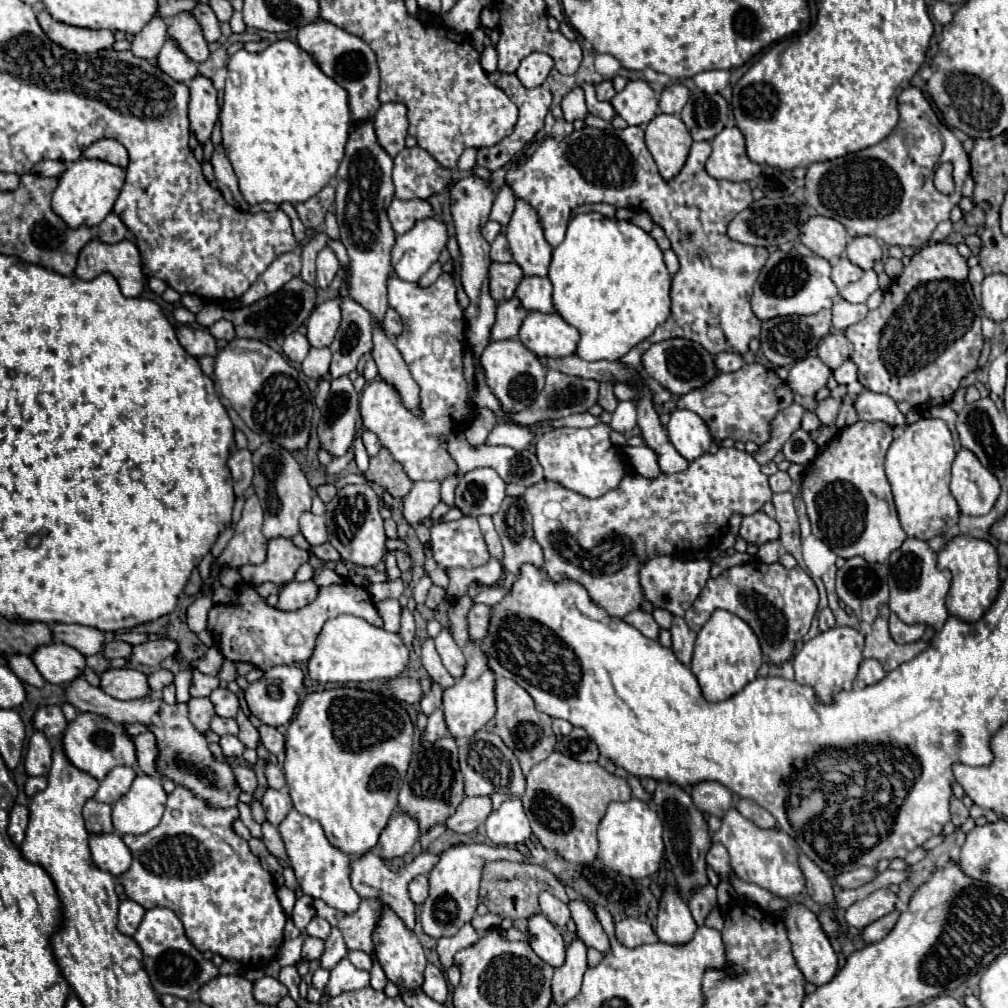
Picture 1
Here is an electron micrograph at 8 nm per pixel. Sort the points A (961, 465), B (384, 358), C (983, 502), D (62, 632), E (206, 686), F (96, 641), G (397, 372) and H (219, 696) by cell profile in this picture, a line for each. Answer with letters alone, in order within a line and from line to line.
A C
B G
D F
E
H

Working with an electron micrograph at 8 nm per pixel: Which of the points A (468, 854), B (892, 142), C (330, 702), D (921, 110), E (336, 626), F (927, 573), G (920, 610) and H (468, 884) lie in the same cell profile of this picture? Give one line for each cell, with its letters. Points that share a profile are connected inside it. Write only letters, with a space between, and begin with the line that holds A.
A H
B D
C
E
F G

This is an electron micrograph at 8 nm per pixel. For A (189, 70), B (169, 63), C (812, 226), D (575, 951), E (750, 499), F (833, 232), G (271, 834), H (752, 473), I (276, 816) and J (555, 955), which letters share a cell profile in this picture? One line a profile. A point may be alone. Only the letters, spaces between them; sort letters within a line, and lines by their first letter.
A B
C F
D
E H
G
I
J

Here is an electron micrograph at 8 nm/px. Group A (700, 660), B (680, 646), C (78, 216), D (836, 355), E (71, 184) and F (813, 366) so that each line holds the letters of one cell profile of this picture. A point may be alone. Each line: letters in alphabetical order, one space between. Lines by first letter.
A
B
C E
D
F

